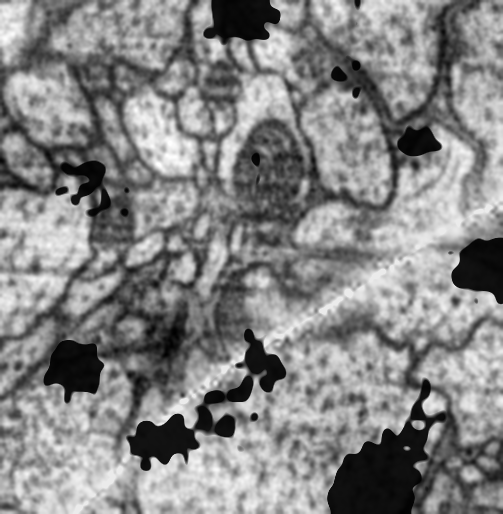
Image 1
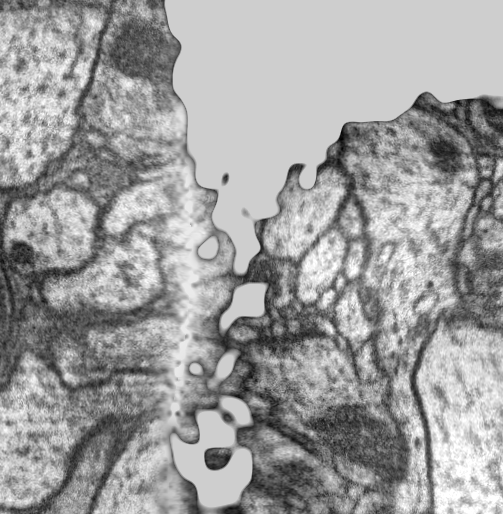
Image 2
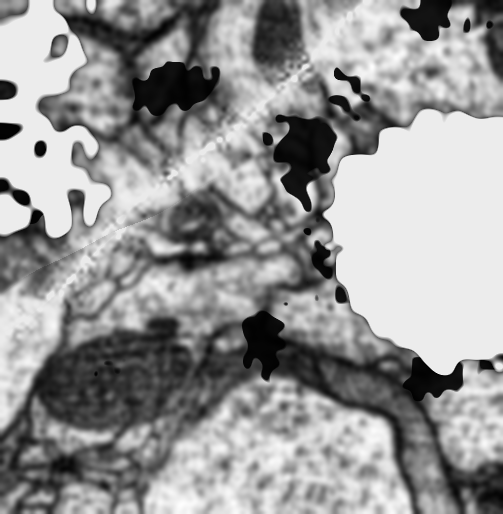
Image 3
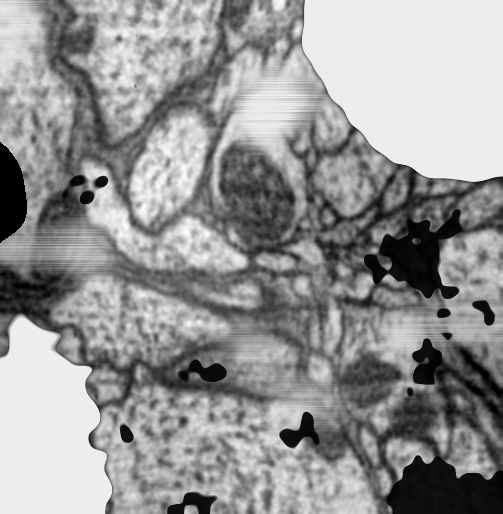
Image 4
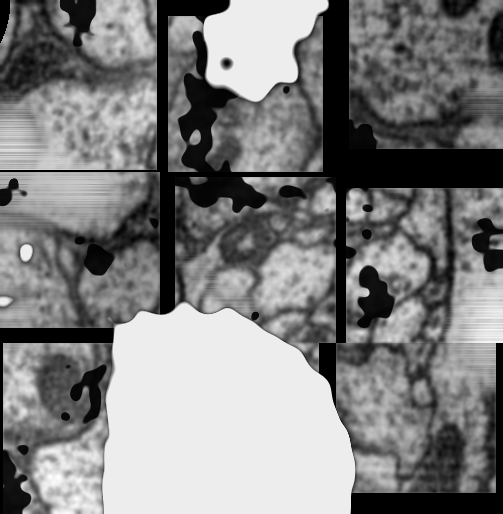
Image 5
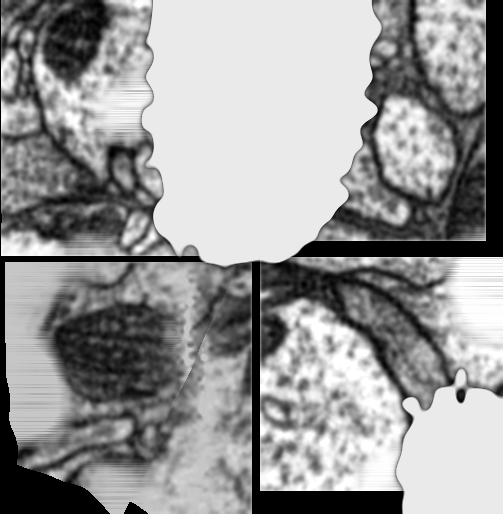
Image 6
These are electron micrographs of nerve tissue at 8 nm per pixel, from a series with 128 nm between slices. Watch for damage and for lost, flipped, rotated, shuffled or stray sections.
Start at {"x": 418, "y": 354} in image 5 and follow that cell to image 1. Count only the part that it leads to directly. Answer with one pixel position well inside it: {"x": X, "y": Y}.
{"x": 145, "y": 252}

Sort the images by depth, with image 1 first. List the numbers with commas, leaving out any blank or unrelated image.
1, 4, 3, 6, 2, 5

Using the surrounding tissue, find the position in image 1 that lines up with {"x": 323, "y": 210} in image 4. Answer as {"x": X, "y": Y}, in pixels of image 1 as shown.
{"x": 208, "y": 190}

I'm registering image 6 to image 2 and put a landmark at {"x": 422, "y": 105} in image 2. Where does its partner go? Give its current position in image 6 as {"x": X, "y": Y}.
{"x": 90, "y": 8}

